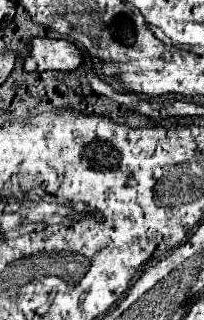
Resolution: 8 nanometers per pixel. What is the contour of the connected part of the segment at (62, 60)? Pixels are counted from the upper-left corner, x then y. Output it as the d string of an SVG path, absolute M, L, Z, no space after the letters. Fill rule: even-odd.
M35 37L29 43L29 55L25 57L23 71L73 71L81 65L79 49L67 39L49 39L49 37Z

